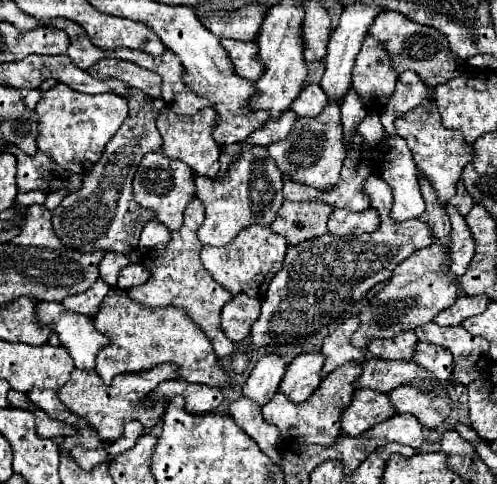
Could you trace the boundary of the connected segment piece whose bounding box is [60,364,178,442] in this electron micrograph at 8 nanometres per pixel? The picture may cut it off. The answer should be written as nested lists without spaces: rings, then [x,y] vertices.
[[[158,364],[152,370],[132,372],[132,374],[118,374],[116,382],[112,386],[106,386],[96,372],[74,370],[70,380],[66,382],[66,386],[60,392],[60,400],[64,402],[64,406],[70,408],[70,412],[86,418],[98,430],[98,436],[100,436],[102,442],[112,442],[112,440],[122,436],[126,422],[136,420],[146,430],[156,426],[162,420],[162,414],[164,414],[164,400],[156,402],[152,412],[144,412],[142,408],[138,408],[138,404],[144,402],[148,398],[148,394],[154,392],[160,382],[176,380],[176,378],[178,378],[178,366],[176,364]]]

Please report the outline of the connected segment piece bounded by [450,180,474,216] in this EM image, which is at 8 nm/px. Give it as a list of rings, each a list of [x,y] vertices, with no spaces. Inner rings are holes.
[[[460,180],[460,184],[458,184],[458,192],[456,192],[456,196],[454,196],[454,198],[450,198],[450,204],[452,204],[452,206],[456,206],[456,208],[458,208],[458,212],[460,212],[462,216],[466,216],[466,214],[470,212],[470,208],[474,206],[474,202],[472,202],[470,194],[466,192],[466,188],[464,188],[464,182],[462,182],[462,180]]]

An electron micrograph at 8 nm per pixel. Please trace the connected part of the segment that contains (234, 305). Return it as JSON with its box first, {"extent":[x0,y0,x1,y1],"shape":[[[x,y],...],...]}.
{"extent":[222,294,260,342],"shape":[[[238,294],[222,310],[222,330],[232,342],[242,342],[250,334],[250,328],[258,316],[260,300]]]}

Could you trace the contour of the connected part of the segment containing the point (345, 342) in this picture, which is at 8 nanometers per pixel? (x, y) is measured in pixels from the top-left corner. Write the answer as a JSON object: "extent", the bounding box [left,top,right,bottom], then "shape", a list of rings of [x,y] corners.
{"extent":[322,314,366,376],"shape":[[[352,314],[334,332],[330,332],[324,338],[322,352],[326,356],[326,362],[324,362],[324,368],[322,368],[322,376],[328,376],[332,370],[336,370],[344,362],[366,358],[366,354],[360,348],[352,348],[350,338],[356,332],[356,328],[358,328],[358,314]]]}

